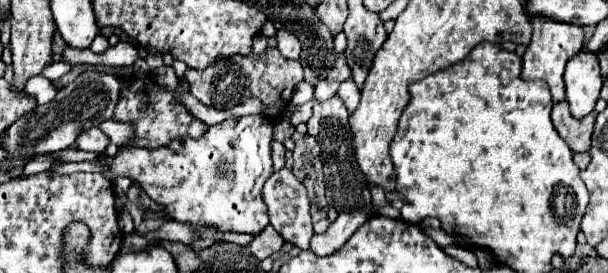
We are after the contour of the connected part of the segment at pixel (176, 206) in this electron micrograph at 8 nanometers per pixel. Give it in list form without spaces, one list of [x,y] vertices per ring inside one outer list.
[[[251,114],[211,126],[199,140],[177,138],[169,146],[155,150],[135,146],[121,148],[113,158],[99,158],[95,162],[61,162],[49,172],[99,172],[103,166],[109,166],[115,176],[137,180],[155,202],[165,204],[165,212],[177,222],[213,224],[219,226],[219,230],[259,234],[269,224],[261,190],[273,174],[271,142],[273,122],[265,118],[265,114]]]

